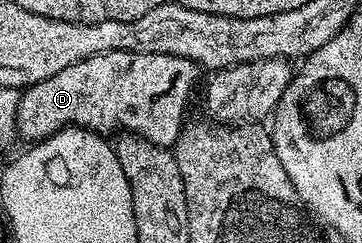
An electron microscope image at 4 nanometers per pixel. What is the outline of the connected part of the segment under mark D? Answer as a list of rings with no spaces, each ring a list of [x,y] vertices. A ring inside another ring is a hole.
[[[104,52],[88,56],[76,64],[68,64],[64,72],[48,76],[36,84],[25,87],[18,95],[16,108],[16,134],[26,144],[42,142],[60,132],[65,126],[80,126],[96,134],[110,136],[113,130],[137,135],[139,138],[167,148],[173,147],[182,131],[186,114],[186,101],[190,89],[198,82],[200,67],[187,58],[163,54],[137,54],[136,52]]]

